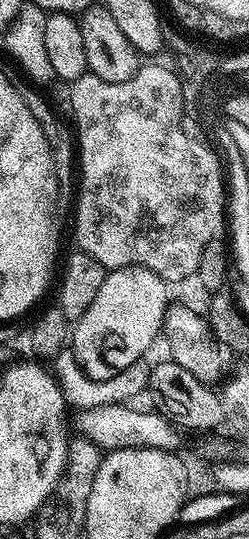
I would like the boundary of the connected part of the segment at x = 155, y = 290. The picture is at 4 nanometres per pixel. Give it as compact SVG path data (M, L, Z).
M126 266L108 272L101 289L97 291L97 297L93 299L93 304L85 308L82 316L74 319L73 329L69 334L69 350L75 353L77 366L93 381L104 382L111 376L116 376L129 364L142 359L147 354L146 350L154 344L155 337L159 338L163 330L163 318L169 307L167 290L169 290L168 283L164 282L161 276L149 272L149 268Z

